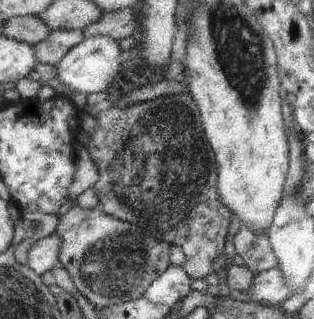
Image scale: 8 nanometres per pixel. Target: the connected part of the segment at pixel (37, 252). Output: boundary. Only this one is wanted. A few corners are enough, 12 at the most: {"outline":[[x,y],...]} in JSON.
{"outline":[[61,233],[31,249],[30,266],[41,275],[62,263]]}

